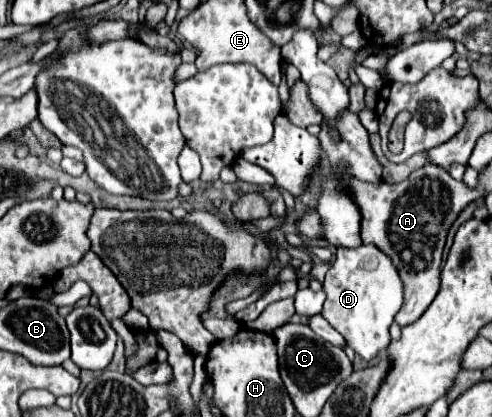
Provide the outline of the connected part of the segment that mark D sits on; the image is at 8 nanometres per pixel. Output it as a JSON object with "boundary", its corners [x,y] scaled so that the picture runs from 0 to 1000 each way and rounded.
{"boundary":[[[760,588],[732,592],[687,592],[683,626],[663,655],[659,698],[667,707],[654,760],[699,803],[707,832],[715,832],[740,866],[756,866],[772,842],[789,837],[793,799],[789,784],[801,770],[801,755],[817,736],[817,679],[805,659],[805,640],[785,612],[772,607]]]}

